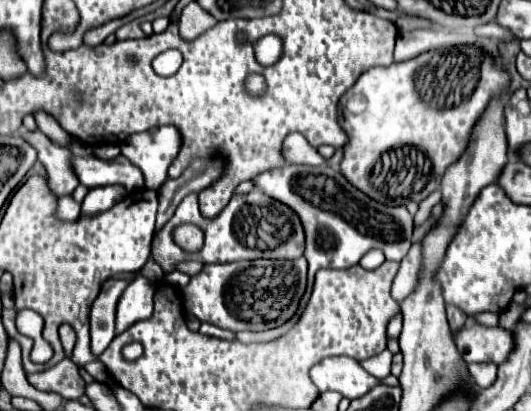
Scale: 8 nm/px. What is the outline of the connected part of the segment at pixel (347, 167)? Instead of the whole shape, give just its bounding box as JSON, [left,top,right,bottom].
[337,46,509,206]

